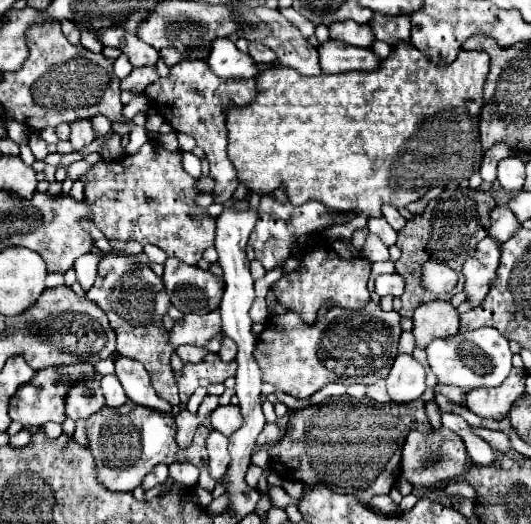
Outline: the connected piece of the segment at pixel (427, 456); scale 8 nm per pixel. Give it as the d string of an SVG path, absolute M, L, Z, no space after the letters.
M441 427L441 431L431 433L419 433L411 431L405 445L403 445L403 459L401 459L401 475L413 485L413 487L435 487L439 483L451 481L453 477L459 477L467 471L467 451L463 439Z

